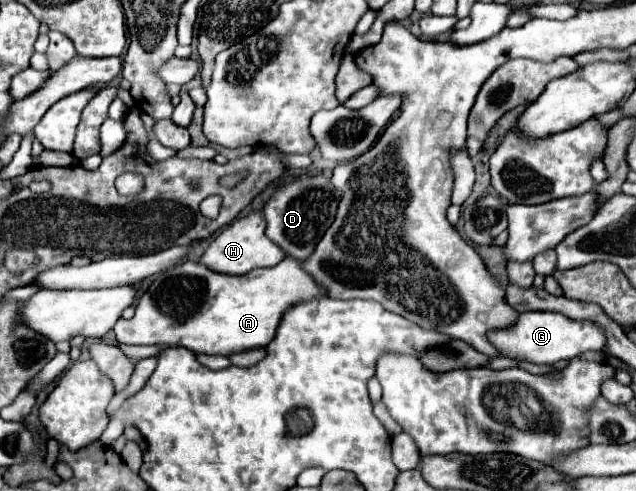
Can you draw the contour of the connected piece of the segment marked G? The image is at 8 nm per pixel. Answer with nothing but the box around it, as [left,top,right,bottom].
[488,311,606,365]

